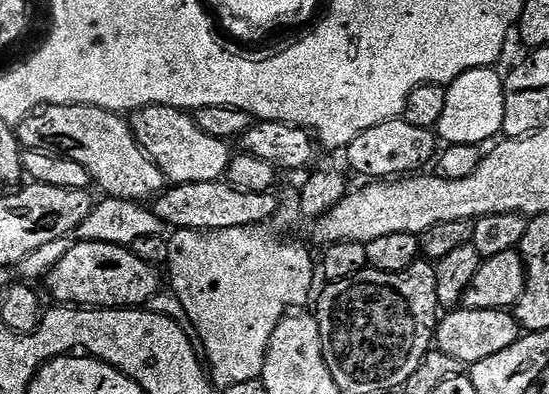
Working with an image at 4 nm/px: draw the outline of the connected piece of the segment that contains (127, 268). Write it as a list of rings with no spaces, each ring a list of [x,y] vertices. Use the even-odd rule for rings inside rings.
[[[75,241],[65,255],[47,272],[45,286],[51,292],[52,302],[63,307],[89,309],[137,309],[146,306],[161,292],[160,270],[137,259],[130,247],[101,243],[100,241]]]

